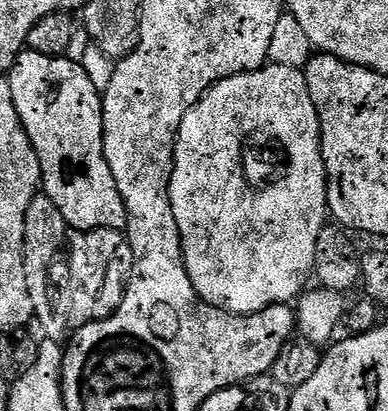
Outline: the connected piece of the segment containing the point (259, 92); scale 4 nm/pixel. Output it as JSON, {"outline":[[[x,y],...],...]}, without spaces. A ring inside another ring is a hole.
{"outline":[[[270,63],[259,71],[241,71],[238,75],[228,77],[216,85],[212,85],[202,94],[200,101],[184,113],[178,130],[178,142],[174,145],[174,168],[170,178],[170,200],[172,201],[172,213],[176,217],[176,225],[182,242],[182,256],[188,269],[188,277],[196,289],[196,293],[211,307],[218,307],[221,311],[227,311],[233,315],[255,315],[269,307],[275,307],[277,303],[293,304],[303,291],[307,290],[309,279],[314,275],[314,262],[316,261],[316,241],[320,233],[328,225],[328,204],[330,201],[330,181],[326,177],[326,162],[322,156],[322,126],[316,105],[308,93],[308,81],[305,70],[288,65],[276,65]],[[255,133],[275,135],[289,152],[290,175],[286,176],[286,183],[278,183],[271,192],[252,193],[251,187],[247,187],[244,181],[244,167],[240,165],[240,153],[244,140]]]}

